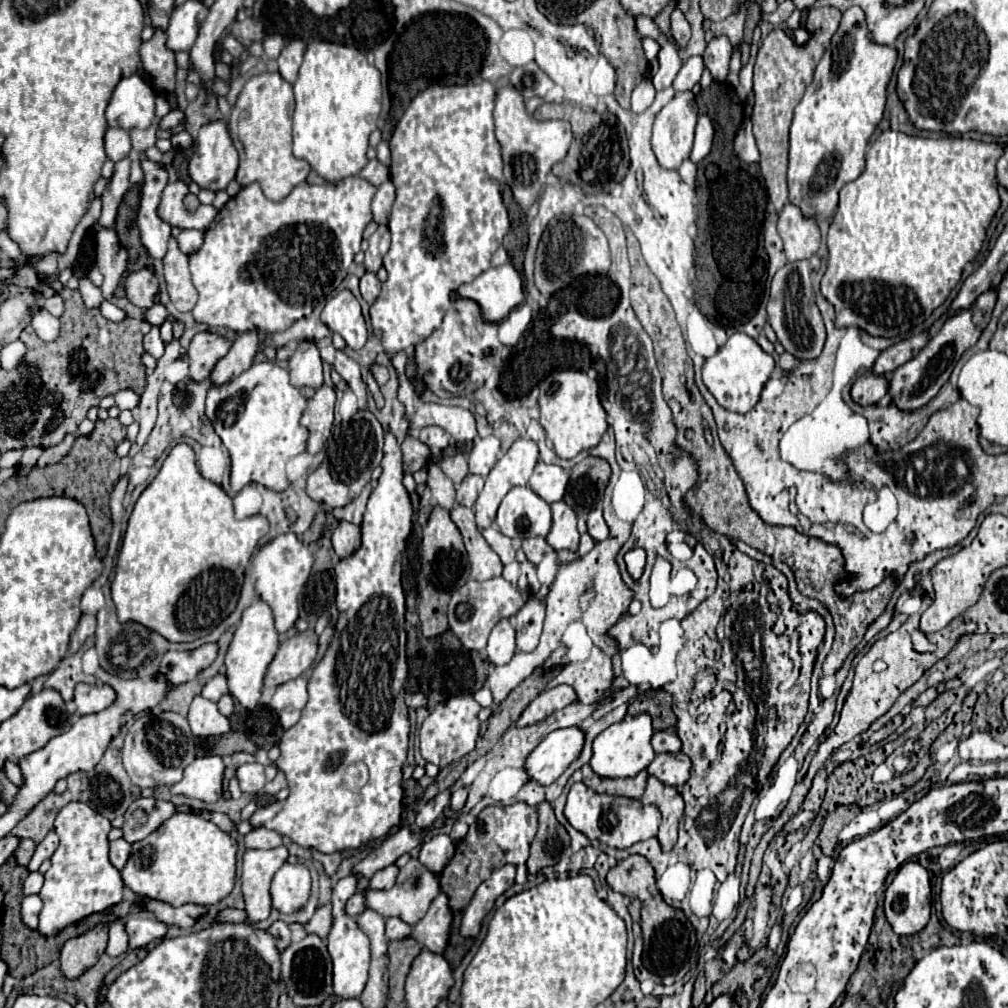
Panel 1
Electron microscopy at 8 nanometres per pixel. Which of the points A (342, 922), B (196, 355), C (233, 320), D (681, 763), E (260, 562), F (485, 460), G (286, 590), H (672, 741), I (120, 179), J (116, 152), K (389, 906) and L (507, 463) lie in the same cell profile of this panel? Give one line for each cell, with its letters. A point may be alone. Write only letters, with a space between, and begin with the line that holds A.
A
B
C
D
E G
F
H
I
J
K
L

